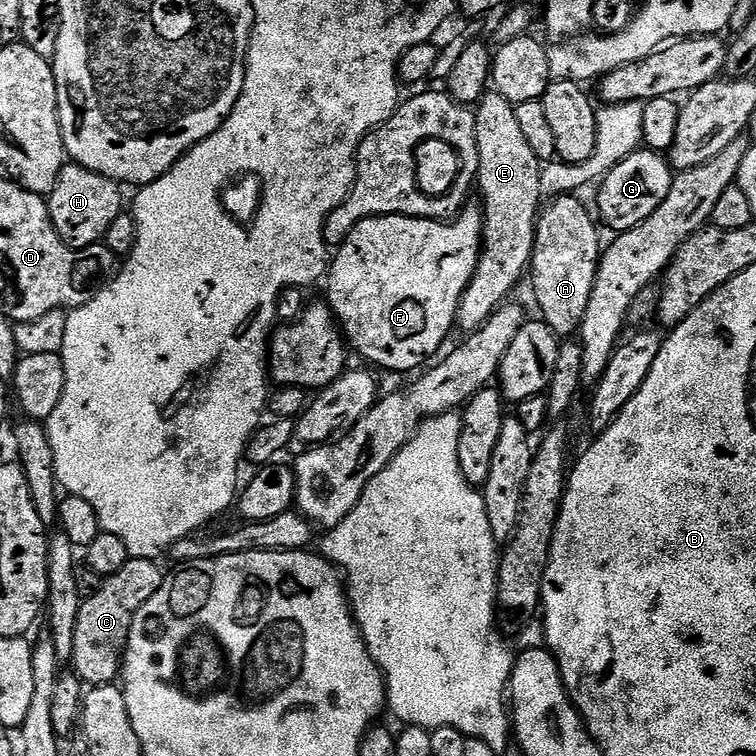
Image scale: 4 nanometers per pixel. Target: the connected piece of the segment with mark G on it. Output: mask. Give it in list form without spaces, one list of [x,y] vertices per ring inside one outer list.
[[[645,148],[636,150],[611,169],[601,181],[598,210],[596,209],[599,221],[617,233],[627,232],[640,225],[666,200],[666,195],[672,189],[673,179],[673,169],[661,153]]]

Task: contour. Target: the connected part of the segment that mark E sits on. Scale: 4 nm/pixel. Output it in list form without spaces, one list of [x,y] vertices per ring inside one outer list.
[[[494,90],[485,92],[484,97],[480,99],[479,104],[475,105],[474,108],[476,114],[476,145],[478,146],[478,189],[484,195],[484,204],[482,203],[482,211],[484,214],[484,234],[482,237],[482,251],[480,254],[480,262],[476,267],[476,273],[474,278],[468,284],[468,289],[464,292],[464,297],[460,299],[460,309],[456,311],[456,324],[459,327],[472,328],[468,330],[479,330],[496,315],[498,309],[501,307],[500,304],[512,291],[516,288],[516,283],[520,279],[525,279],[526,273],[529,271],[532,263],[532,251],[536,245],[536,222],[542,211],[542,193],[540,191],[540,169],[542,162],[534,154],[534,150],[530,150],[530,144],[526,142],[526,138],[522,135],[522,126],[518,126],[518,118],[516,117],[516,110],[513,104],[506,102],[506,98],[502,98],[502,94],[498,94]]]

